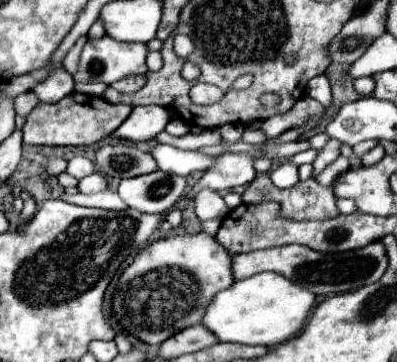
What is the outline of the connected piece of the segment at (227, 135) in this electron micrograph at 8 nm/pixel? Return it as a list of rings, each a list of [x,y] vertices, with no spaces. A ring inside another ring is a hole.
[[[226,124],[220,128],[222,138],[230,143],[236,143],[241,140],[244,129],[238,128],[244,127],[240,124]]]

